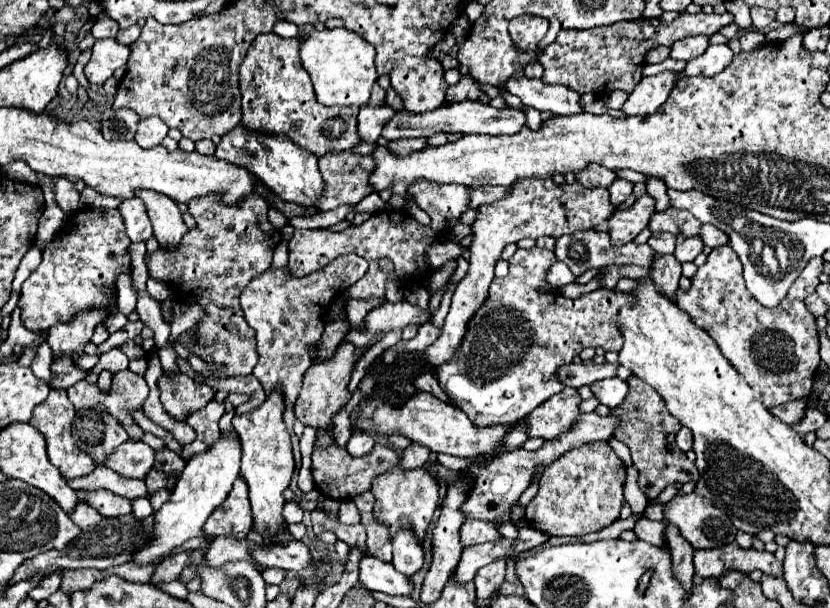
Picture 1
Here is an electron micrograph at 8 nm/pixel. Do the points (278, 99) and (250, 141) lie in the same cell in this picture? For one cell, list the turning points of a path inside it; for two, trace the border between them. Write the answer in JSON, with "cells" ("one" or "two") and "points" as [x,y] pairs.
{"cells":"two","points":[[241,123],[250,132],[285,134],[290,137],[292,142],[308,149],[318,157]]}

